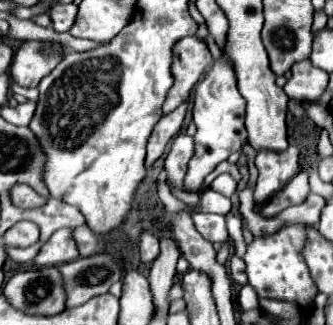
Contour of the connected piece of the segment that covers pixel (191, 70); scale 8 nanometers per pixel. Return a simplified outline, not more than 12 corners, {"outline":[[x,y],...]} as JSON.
{"outline":[[197,36],[175,44],[175,84],[163,114],[189,98],[197,80],[213,62]]}

